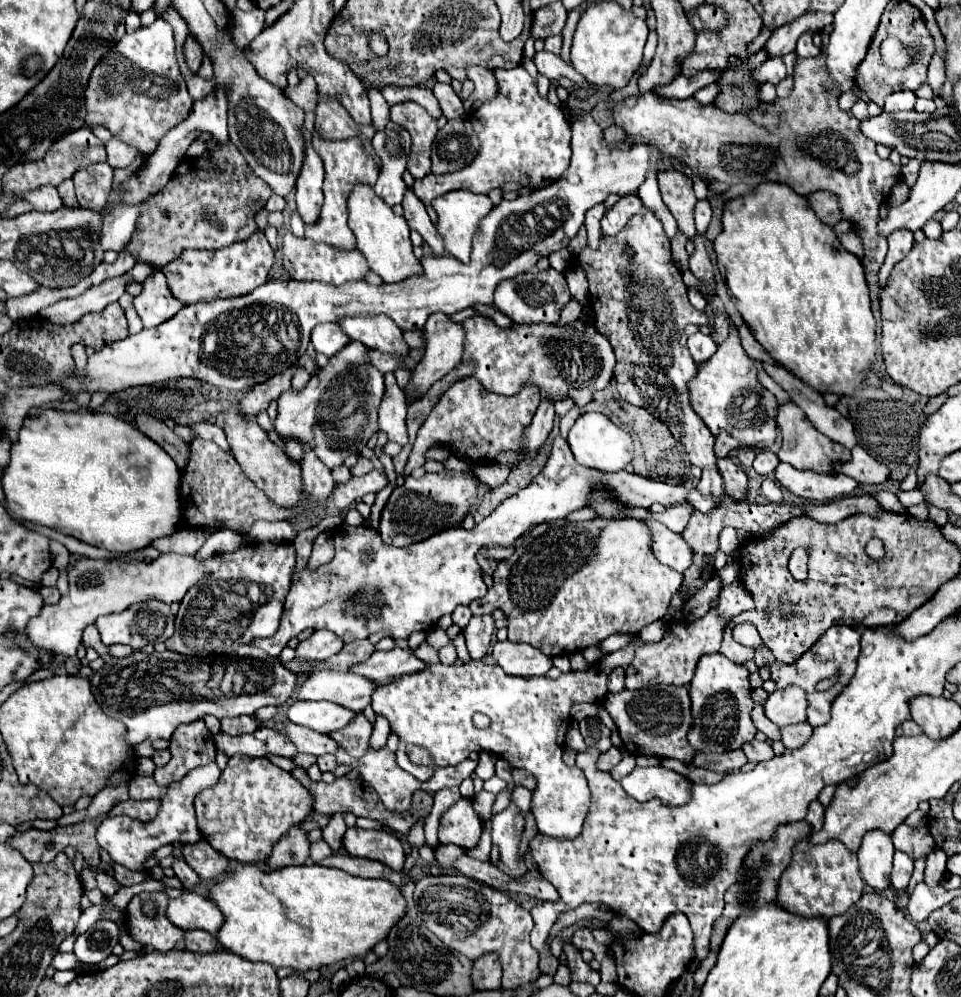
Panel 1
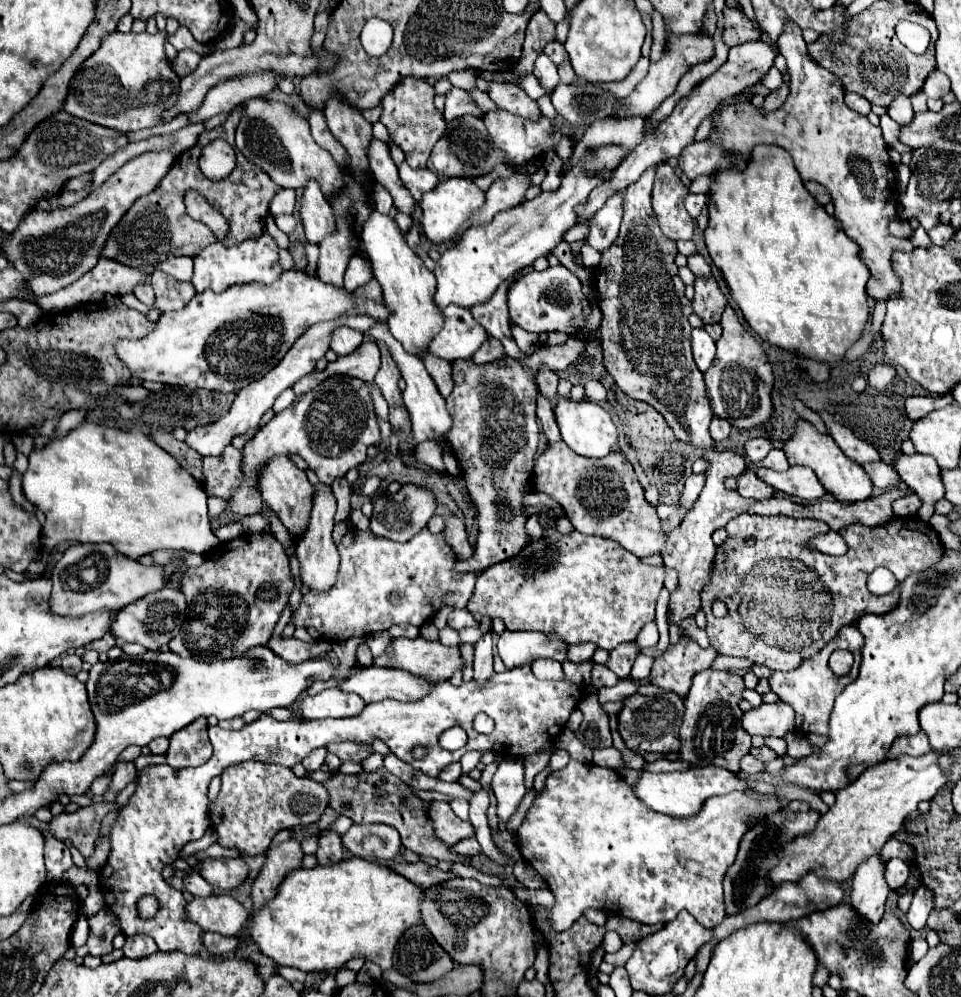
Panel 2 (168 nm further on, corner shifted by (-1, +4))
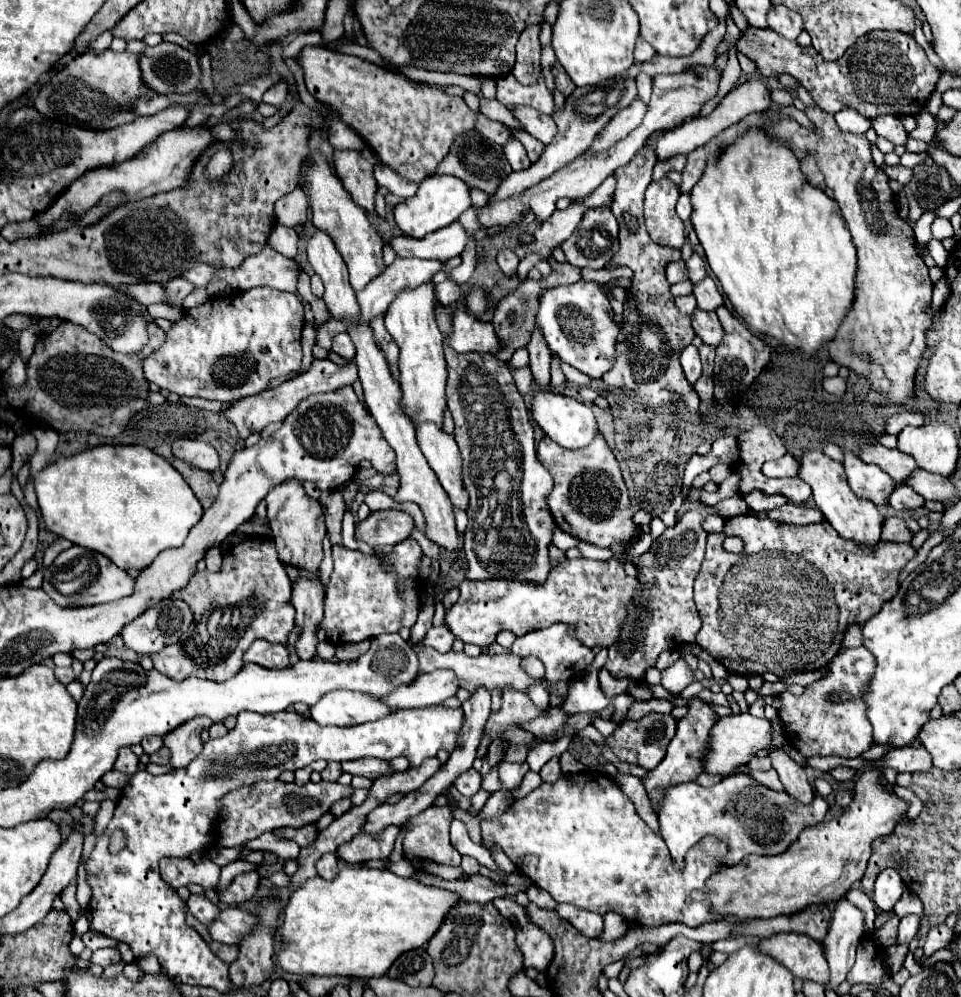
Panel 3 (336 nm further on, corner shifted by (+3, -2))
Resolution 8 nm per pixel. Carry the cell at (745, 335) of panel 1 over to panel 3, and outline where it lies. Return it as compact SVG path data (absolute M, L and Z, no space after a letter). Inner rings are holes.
M825 377L823 379L823 387L827 393L841 397L845 393L845 379L843 377Z

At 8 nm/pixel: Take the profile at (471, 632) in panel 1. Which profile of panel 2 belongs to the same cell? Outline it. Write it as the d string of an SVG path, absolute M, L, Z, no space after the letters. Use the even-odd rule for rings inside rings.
M485 633L475 643L475 661L473 661L473 679L479 685L485 685L493 675L493 653L491 653L491 633Z

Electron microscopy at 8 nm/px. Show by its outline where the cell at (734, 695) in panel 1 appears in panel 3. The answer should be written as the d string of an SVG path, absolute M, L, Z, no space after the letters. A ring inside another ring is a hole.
M693 697L689 701L687 715L677 721L677 733L675 733L675 737L671 739L671 743L667 747L665 759L653 771L649 771L649 775L643 779L645 789L651 797L651 803L657 803L657 799L661 799L661 789L663 787L693 781L695 777L699 777L703 773L705 757L709 755L709 733L711 733L711 727L717 721L719 721L719 715L713 711L713 707L709 703L701 701L699 697Z

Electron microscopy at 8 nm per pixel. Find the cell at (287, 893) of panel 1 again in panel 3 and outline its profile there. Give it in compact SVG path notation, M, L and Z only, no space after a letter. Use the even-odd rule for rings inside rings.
M343 867L337 877L333 881L325 881L323 877L315 875L311 879L307 879L307 883L303 883L303 887L295 889L287 907L285 907L285 913L283 913L283 923L281 927L277 929L277 941L283 945L283 949L277 953L277 965L285 971L285 973L295 973L295 975L345 975L345 977L379 977L379 975L385 975L387 969L391 967L391 963L405 951L411 951L411 949L417 949L421 945L425 945L431 935L435 933L435 929L439 929L445 913L449 911L451 905L455 905L459 901L459 897L451 891L445 891L445 889L437 889L437 887L427 887L423 883L419 883L417 879L405 879L405 877L399 877L391 871L379 871L379 869L369 869L369 867Z

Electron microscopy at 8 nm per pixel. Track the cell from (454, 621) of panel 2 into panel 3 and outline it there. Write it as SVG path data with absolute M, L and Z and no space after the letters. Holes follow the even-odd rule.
M447 625L431 627L429 633L427 633L427 637L423 639L423 643L425 643L427 647L433 647L433 649L437 649L437 651L441 651L441 653L451 651L453 641L455 641L455 635L451 635L451 629L449 629Z

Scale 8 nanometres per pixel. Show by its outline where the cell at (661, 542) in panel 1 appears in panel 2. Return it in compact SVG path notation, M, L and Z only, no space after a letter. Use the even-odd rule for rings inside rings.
M563 441L547 443L547 449L535 461L535 477L533 477L533 481L535 481L537 491L547 493L549 497L553 497L565 509L565 517L573 523L575 531L579 531L583 535L597 535L597 537L613 539L623 549L631 551L637 557L661 553L661 549L665 545L665 535L661 533L661 527L659 527L661 521L659 521L659 517L655 513L655 507L651 507L645 501L643 487L637 481L637 475L635 475L631 463L625 459L623 453L615 451L615 453L609 453L609 455L601 457L601 459L591 459L591 457L577 455Z

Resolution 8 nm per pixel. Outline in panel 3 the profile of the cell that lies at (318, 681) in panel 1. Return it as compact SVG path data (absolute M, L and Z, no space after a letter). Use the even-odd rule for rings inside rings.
M433 671L433 673L421 673L411 683L395 687L391 695L379 701L391 709L429 707L443 703L447 697L455 695L457 689L459 683L453 671Z

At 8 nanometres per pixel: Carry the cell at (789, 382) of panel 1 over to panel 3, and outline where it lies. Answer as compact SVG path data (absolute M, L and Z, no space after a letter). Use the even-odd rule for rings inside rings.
M843 449L843 467L845 467L849 485L857 495L873 501L875 505L887 503L887 497L889 497L891 489L895 487L895 483L889 479L889 475L885 475L875 465L863 463L855 453L851 453L847 449Z

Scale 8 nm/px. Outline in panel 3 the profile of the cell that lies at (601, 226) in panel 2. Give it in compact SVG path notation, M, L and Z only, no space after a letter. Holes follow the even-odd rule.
M595 207L583 215L575 235L571 235L561 249L567 261L575 267L603 269L619 249L617 231L617 219L611 209Z

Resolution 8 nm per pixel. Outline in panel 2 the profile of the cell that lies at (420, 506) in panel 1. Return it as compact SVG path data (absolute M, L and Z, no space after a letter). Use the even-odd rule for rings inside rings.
M403 485L395 495L373 501L371 531L379 537L403 543L403 541L409 541L411 537L415 537L415 533L419 533L421 529L425 529L425 525L433 517L433 513L435 513L435 499L431 493L427 493L425 489L413 487L413 485Z

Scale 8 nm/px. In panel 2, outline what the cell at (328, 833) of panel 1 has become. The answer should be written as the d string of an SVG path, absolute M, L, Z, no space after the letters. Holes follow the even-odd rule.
M327 833L319 839L319 849L315 853L319 865L333 865L343 859L343 845L337 833Z

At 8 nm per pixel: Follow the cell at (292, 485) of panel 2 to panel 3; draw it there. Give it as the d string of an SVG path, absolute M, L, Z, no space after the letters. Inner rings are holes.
M287 479L287 481L275 485L267 493L265 501L267 501L269 527L271 527L275 545L277 545L279 559L283 563L291 563L299 569L317 571L321 565L321 559L323 559L321 541L327 533L325 517L323 517L323 509L319 505L319 501L311 499L297 479Z

